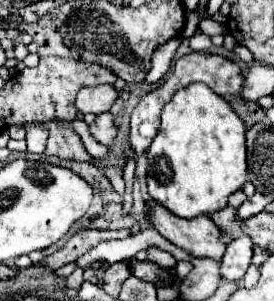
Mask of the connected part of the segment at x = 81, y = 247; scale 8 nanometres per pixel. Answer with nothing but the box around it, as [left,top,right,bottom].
[40,229,130,271]

